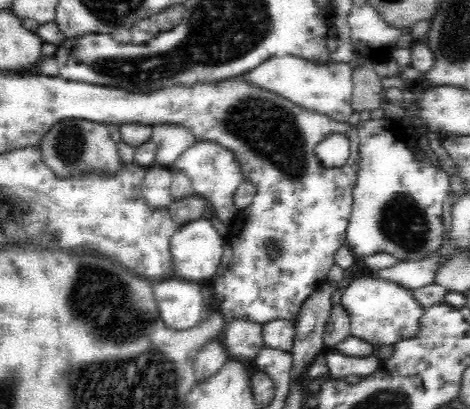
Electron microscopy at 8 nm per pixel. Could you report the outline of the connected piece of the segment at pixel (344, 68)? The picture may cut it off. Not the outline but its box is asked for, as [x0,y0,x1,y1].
[248,57,355,122]

